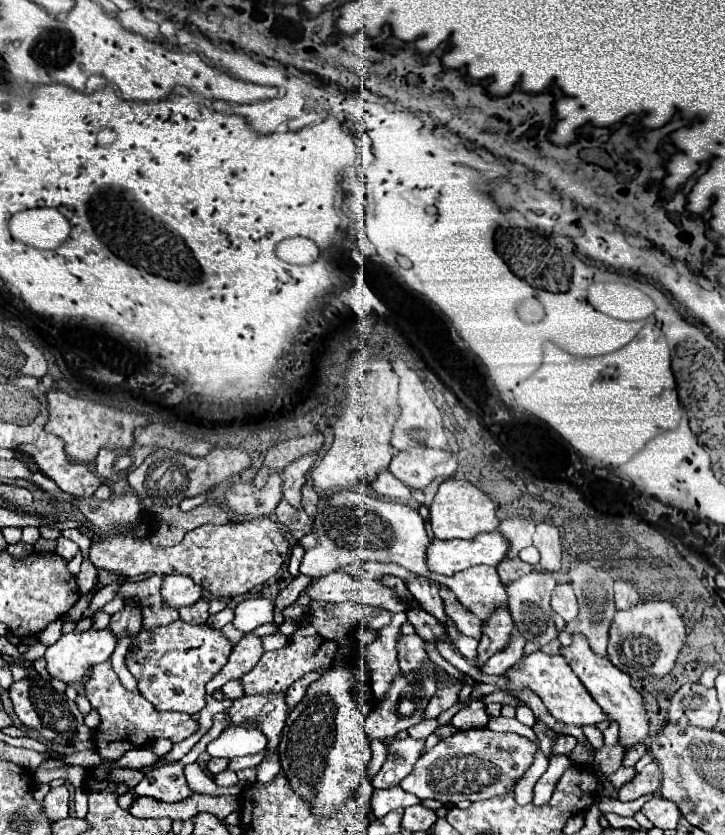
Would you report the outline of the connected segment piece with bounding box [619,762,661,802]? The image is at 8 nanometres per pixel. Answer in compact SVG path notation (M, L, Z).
M651 762L629 784L619 788L619 800L621 802L637 800L643 794L657 792L659 786L661 786L661 770L659 770L659 766L655 762Z

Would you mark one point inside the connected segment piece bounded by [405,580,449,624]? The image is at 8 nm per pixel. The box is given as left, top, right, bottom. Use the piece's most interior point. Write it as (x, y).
(427, 595)

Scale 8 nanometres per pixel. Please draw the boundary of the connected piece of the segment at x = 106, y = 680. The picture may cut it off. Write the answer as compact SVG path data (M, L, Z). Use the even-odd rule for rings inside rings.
M103 662L91 670L91 676L85 684L85 694L91 706L101 714L101 724L95 730L95 746L97 752L107 758L119 758L129 748L141 748L157 738L171 738L173 742L181 742L191 736L199 724L191 720L189 714L183 712L157 712L151 702L147 702L141 694L129 692L121 686L117 674L111 668L111 662Z

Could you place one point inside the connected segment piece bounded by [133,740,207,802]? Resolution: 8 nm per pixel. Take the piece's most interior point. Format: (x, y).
(167, 783)

